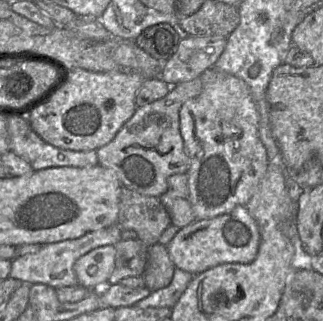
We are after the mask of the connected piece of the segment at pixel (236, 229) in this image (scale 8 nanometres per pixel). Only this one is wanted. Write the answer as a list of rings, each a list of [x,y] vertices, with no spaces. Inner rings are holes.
[[[236,206],[227,214],[196,220],[179,229],[166,248],[175,268],[197,275],[220,264],[253,262],[258,254],[259,243],[257,223],[245,206]]]

